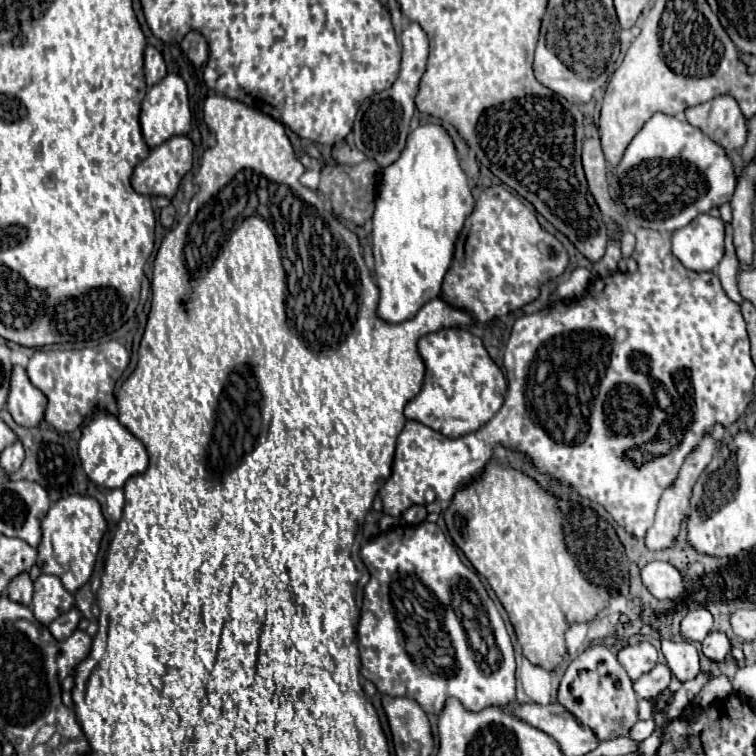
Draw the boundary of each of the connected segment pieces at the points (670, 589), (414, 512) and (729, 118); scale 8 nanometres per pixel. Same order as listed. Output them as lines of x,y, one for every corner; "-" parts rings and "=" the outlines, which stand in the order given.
649,562
641,570
641,578
647,590
659,600
677,600
687,590
683,574
667,562
=
411,506
409,510
405,510
402,514
402,519
407,525
423,522
425,518
427,518
427,508
425,506
=
717,96
705,104
685,110
687,122
703,130
727,152
739,150
747,138
747,120
733,96

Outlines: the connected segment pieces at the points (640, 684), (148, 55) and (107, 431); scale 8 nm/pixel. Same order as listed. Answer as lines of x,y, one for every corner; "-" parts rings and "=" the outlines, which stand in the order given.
657,664
649,674
641,676
637,682
633,682
633,688
639,698
653,700
657,698
671,682
671,670
665,664
=
147,46
145,48
145,78
147,78
147,86
157,84
165,74
167,74
167,68
165,68
165,60
163,60
161,50
157,50
155,46
=
97,412
95,418
83,428
83,434
79,440
79,458
85,474
95,484
109,490
123,488
131,476
143,474
149,464
145,446
125,426
121,426
115,416
109,416
105,412

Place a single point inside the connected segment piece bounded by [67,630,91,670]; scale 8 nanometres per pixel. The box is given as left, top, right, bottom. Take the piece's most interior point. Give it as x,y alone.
76,644

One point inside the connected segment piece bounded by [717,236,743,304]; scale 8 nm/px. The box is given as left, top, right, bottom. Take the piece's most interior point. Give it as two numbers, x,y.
728,268

